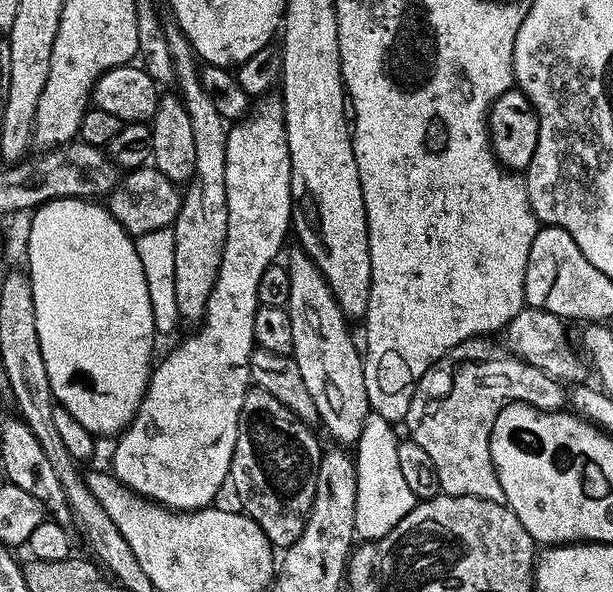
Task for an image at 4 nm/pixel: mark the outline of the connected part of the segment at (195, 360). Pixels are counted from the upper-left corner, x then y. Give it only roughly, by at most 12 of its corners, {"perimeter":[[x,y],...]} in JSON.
{"perimeter":[[282,97],[227,131],[207,312],[156,365],[114,477],[176,512],[231,472],[261,272],[291,221]]}

